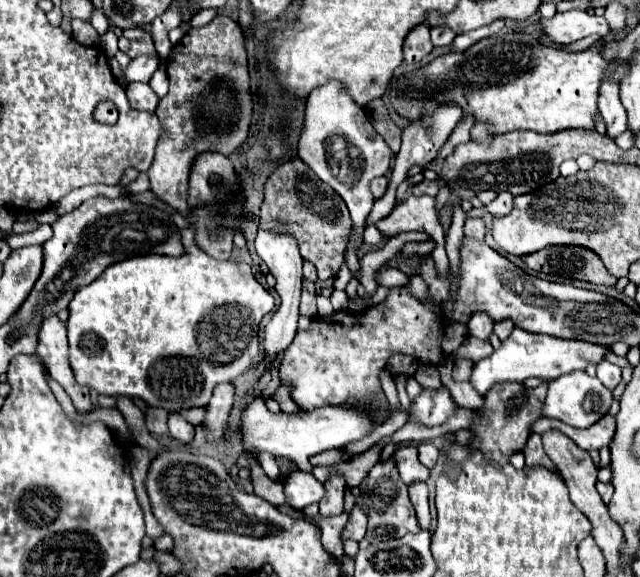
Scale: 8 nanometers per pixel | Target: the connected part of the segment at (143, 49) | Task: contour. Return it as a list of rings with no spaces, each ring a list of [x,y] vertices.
[[[121,35],[119,37],[119,49],[125,51],[131,59],[139,57],[139,55],[151,55],[151,53],[155,53],[151,35],[145,35],[143,39],[137,39],[137,41],[131,41],[131,39],[127,39],[127,37]]]

